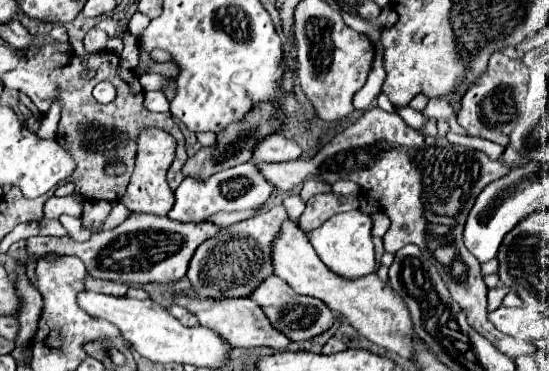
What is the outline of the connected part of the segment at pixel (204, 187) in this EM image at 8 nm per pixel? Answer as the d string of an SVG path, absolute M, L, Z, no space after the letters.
M246 162L236 168L216 172L214 176L210 176L206 180L188 176L182 180L182 184L174 192L176 204L168 212L168 218L178 220L178 222L202 222L216 212L234 212L234 210L256 208L256 206L262 206L270 198L272 190L274 190L274 186L260 174L258 164L254 164L254 162Z

